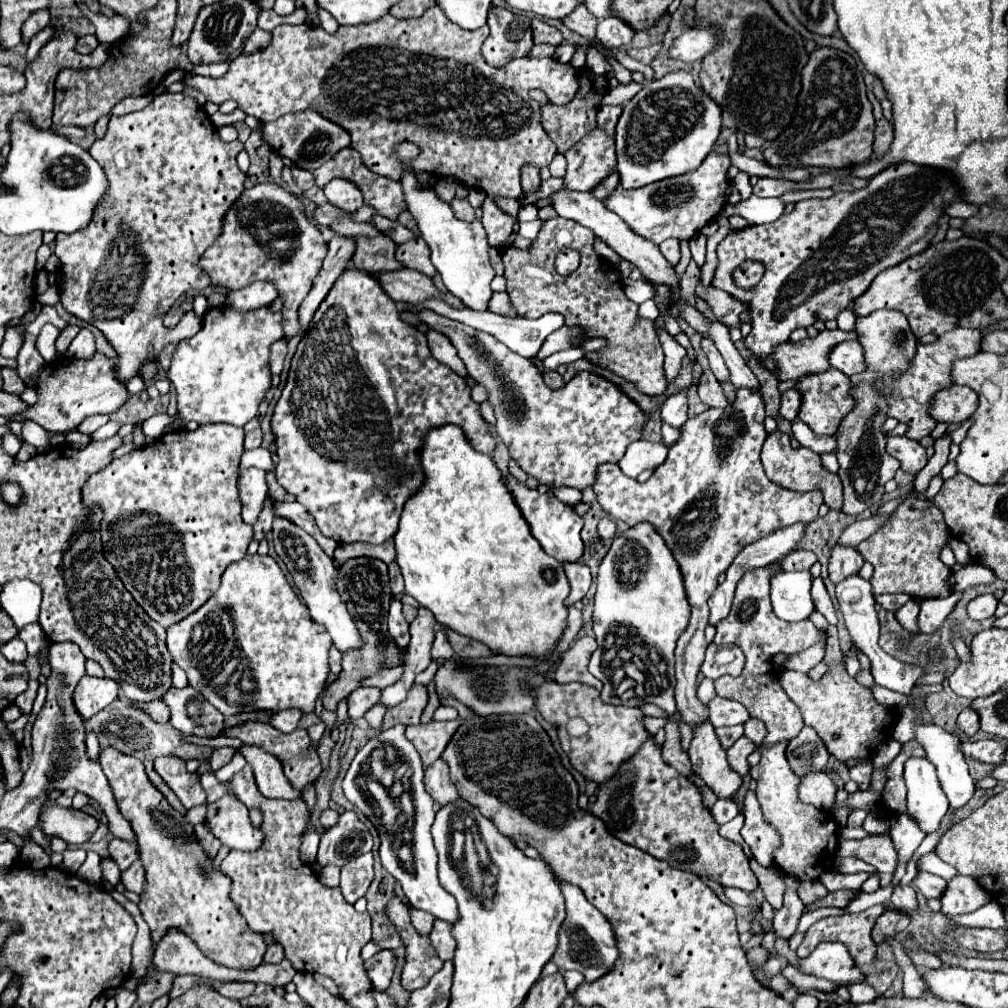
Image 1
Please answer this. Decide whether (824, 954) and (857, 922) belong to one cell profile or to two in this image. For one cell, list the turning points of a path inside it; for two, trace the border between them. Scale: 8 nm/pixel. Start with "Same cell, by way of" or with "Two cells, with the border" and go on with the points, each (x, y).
Two cells, with the border (800, 958), (808, 957), (809, 953), (812, 953), (813, 949), (816, 949), (817, 945), (821, 943), (839, 942), (845, 945), (856, 962)

